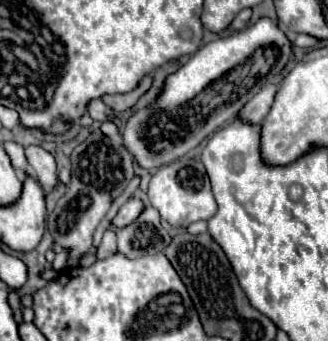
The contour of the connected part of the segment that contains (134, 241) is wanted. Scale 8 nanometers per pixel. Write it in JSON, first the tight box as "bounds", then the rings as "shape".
{"bounds":[117,205,171,259],"shape":[[[151,205],[141,211],[135,223],[117,231],[117,251],[129,259],[163,253],[169,243],[171,235]]]}

